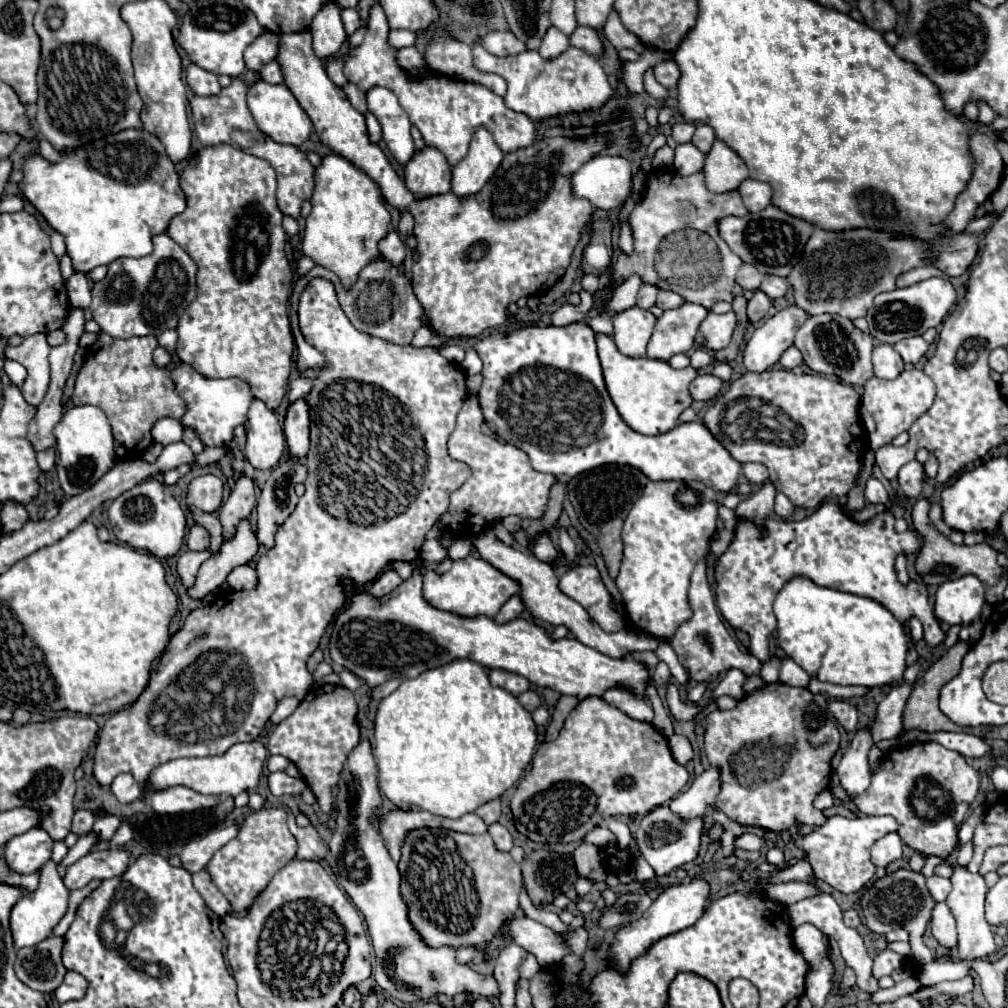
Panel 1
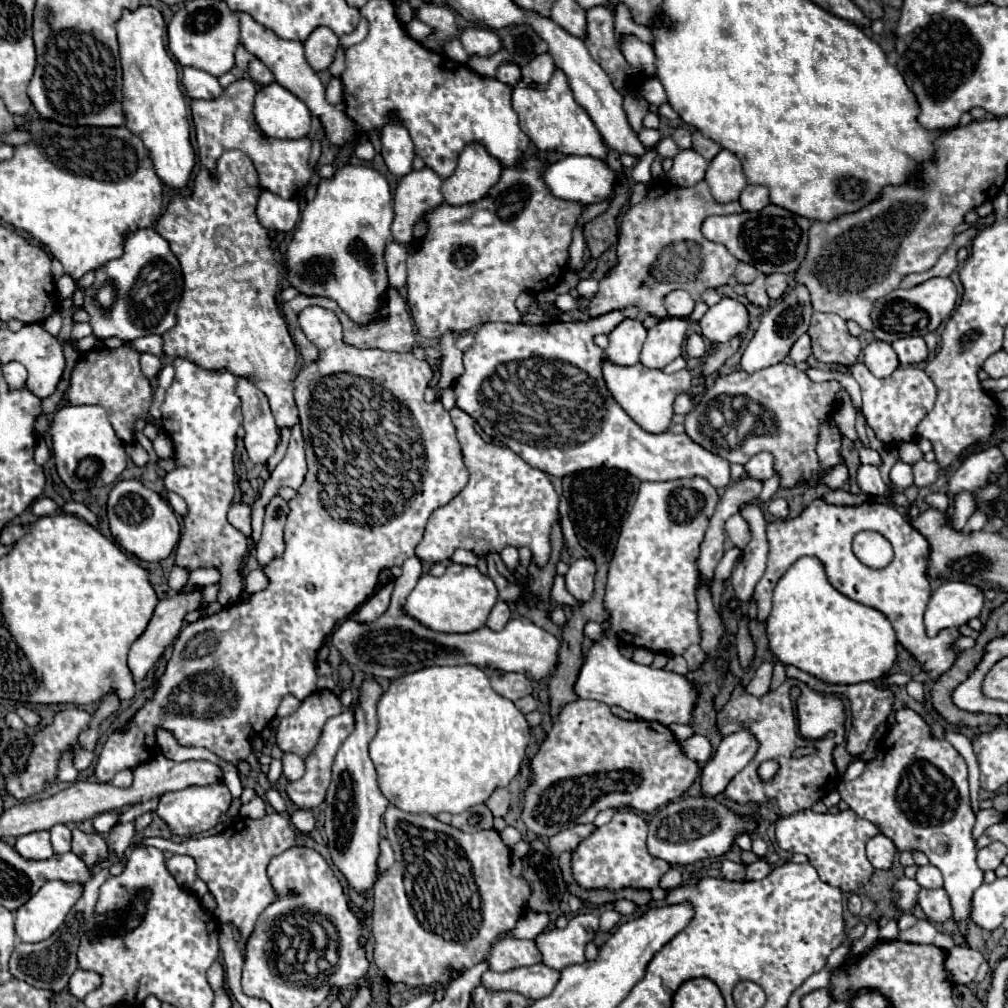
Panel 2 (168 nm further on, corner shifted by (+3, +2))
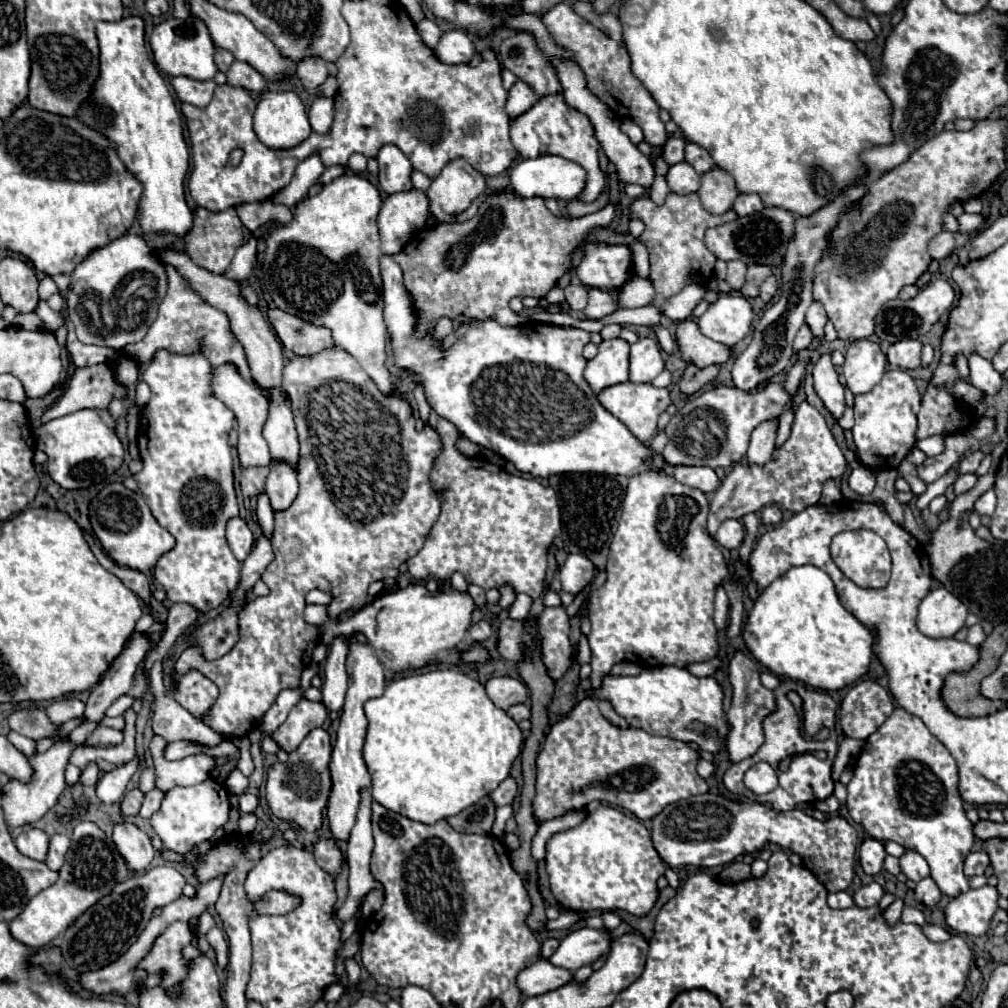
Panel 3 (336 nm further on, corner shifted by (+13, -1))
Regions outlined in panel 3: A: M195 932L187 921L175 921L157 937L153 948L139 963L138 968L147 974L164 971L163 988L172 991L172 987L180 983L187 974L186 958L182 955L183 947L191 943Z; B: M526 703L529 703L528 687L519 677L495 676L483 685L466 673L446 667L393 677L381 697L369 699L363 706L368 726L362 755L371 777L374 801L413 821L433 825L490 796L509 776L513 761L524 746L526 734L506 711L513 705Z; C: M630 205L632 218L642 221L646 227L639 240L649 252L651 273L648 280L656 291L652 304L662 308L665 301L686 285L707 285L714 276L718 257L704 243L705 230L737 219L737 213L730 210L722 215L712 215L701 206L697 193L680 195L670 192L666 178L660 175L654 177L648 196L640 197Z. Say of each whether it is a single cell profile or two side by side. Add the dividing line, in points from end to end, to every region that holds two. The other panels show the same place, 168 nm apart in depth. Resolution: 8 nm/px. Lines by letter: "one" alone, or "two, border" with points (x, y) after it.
A: one
B: two, border (484, 685), (488, 698), (505, 712)
C: two, border (670, 192), (660, 204), (657, 204), (647, 196)

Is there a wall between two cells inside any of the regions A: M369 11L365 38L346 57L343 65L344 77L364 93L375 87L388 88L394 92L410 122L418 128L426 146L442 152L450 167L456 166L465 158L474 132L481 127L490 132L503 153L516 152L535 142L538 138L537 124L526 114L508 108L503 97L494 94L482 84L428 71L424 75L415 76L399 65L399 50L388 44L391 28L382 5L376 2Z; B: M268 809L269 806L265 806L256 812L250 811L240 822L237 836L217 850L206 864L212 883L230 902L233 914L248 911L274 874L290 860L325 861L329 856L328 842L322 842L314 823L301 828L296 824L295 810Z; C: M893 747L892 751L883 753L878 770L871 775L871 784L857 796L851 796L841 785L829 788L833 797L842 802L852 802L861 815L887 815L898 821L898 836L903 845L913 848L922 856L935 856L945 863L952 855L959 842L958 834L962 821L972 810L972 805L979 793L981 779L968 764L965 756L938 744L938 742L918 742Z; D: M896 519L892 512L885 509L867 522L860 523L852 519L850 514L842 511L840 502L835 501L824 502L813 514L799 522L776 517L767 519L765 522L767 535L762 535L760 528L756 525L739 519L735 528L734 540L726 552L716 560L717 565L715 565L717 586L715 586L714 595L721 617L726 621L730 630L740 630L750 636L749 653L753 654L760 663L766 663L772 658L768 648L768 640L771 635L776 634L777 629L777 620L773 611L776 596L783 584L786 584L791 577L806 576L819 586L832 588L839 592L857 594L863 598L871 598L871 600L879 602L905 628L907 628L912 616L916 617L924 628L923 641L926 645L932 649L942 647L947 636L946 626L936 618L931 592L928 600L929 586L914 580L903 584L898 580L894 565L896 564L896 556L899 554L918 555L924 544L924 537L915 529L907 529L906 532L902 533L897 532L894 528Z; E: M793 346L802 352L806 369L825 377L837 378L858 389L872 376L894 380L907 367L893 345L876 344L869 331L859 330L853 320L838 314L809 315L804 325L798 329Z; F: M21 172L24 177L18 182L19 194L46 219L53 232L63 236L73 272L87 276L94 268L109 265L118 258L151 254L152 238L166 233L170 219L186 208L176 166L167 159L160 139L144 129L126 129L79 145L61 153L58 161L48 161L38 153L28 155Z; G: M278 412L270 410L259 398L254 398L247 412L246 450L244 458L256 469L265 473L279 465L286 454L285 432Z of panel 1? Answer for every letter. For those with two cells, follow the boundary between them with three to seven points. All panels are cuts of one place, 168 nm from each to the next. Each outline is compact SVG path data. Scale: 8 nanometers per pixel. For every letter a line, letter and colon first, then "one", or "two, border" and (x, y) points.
A: one
B: two, border (288, 810), (286, 825), (296, 840), (297, 850), (295, 858)
C: one
D: one
E: two, border (876, 344), (870, 356), (874, 375)
F: one
G: one

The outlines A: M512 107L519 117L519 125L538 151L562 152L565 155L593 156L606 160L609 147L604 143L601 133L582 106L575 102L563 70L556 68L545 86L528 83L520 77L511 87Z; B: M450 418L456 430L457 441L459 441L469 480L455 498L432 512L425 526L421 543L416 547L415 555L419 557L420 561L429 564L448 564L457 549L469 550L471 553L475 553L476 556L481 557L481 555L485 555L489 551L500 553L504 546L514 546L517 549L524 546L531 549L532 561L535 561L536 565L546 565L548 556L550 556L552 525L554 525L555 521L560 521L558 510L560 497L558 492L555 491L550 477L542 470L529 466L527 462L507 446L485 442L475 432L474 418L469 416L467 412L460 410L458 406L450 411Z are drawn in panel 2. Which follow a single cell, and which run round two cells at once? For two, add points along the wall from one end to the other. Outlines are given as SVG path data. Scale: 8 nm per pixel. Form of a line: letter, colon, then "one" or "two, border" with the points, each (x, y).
A: one
B: one

